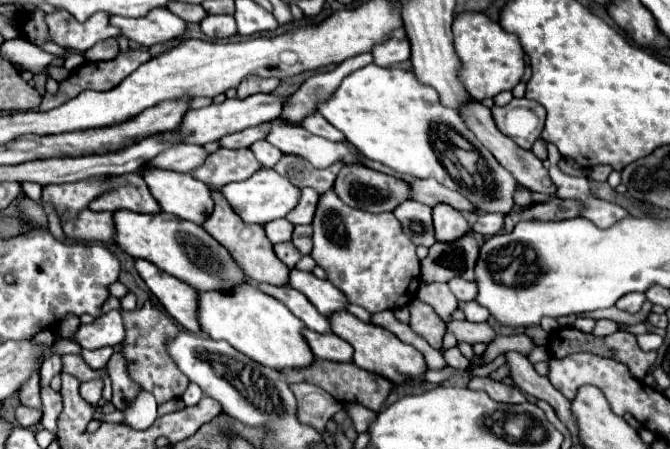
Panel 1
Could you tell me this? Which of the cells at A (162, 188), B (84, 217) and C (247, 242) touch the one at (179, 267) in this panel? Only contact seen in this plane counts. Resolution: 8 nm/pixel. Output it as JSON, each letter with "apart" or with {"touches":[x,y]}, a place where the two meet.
{"A":{"touches":[181,218]},"B":{"touches":[113,227]},"C":{"touches":[225,249]}}

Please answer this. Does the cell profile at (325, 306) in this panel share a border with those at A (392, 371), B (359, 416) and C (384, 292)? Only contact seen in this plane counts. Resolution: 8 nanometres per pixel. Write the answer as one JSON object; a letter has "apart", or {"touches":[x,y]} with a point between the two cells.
{"A":{"touches":[336,312]},"B":"apart","C":{"touches":[339,290]}}

